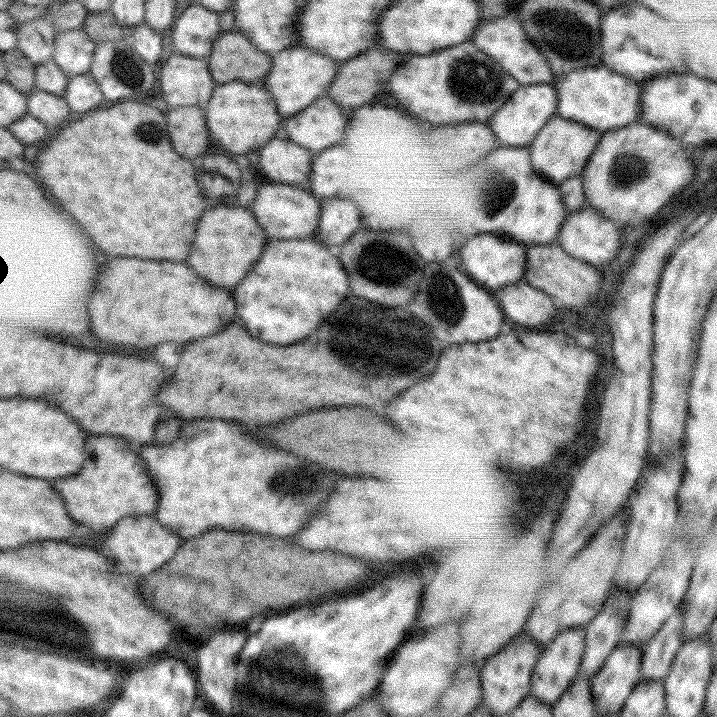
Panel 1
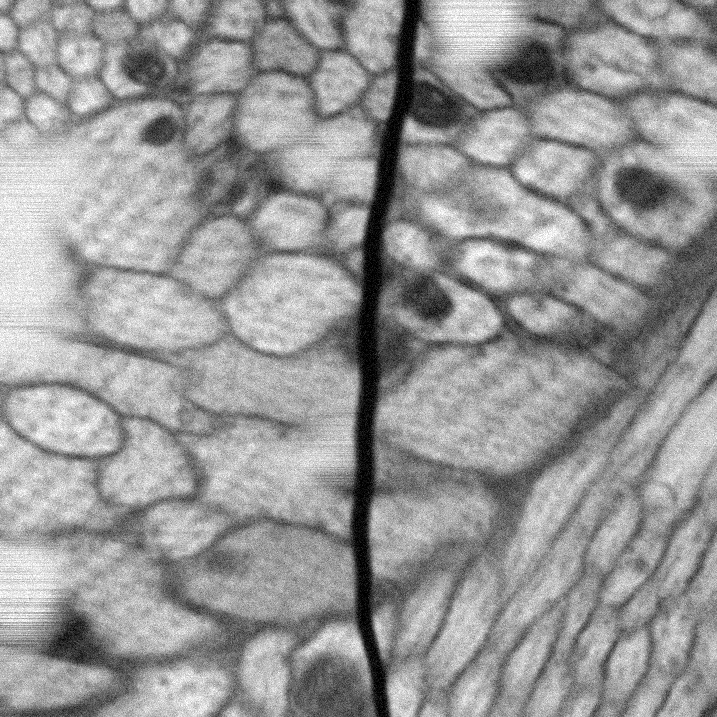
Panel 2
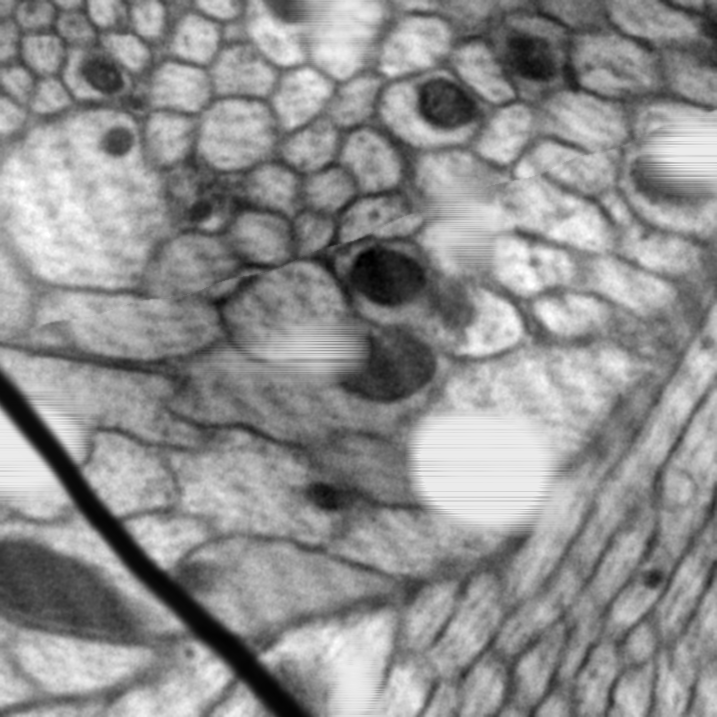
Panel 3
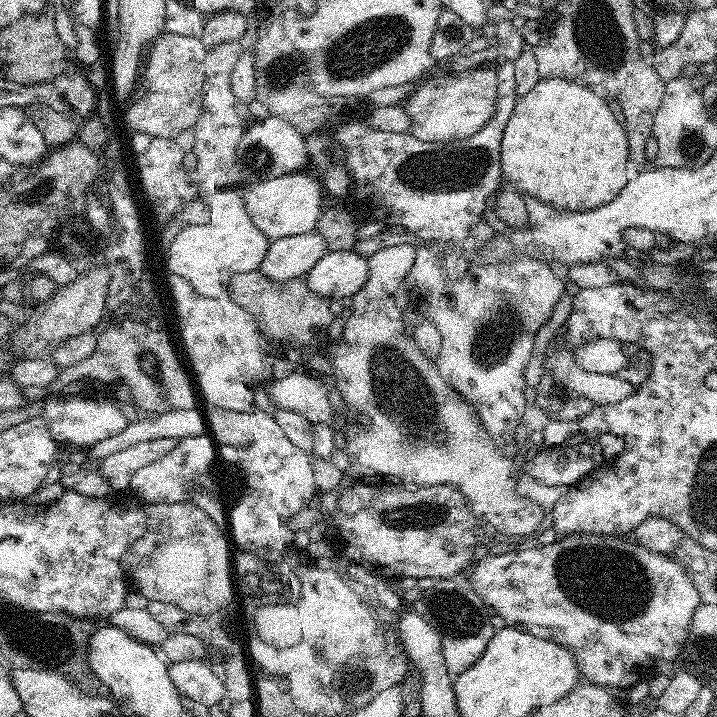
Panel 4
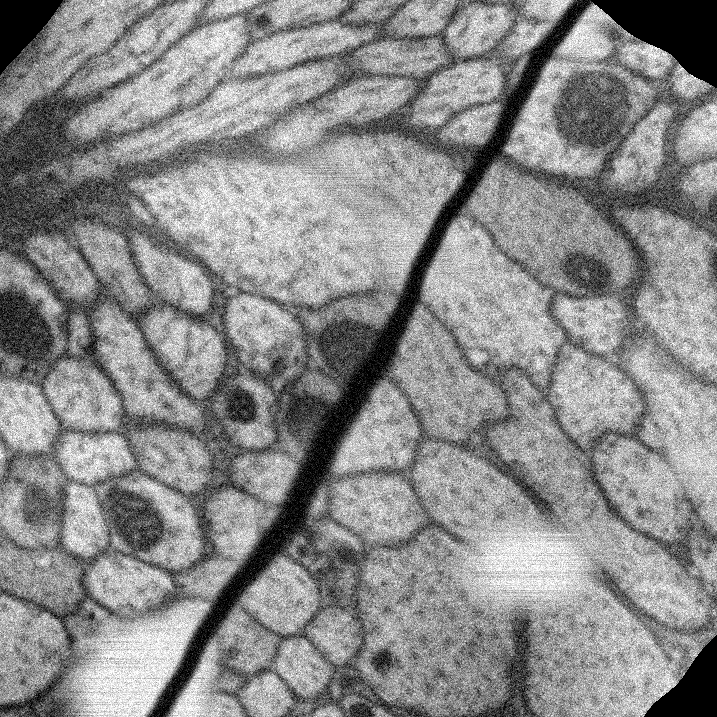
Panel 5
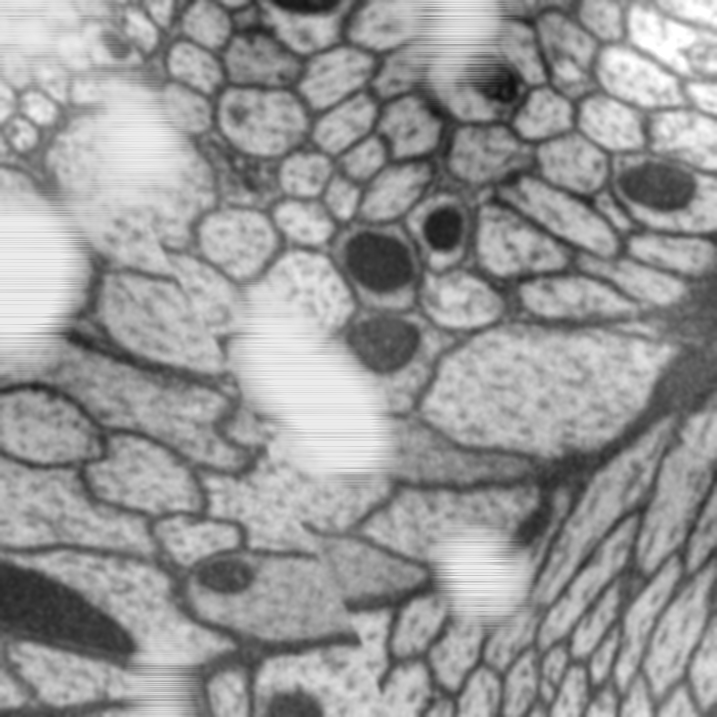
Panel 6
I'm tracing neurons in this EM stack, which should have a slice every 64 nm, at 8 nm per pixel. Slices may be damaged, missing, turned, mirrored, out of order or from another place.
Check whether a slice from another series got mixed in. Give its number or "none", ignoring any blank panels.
4

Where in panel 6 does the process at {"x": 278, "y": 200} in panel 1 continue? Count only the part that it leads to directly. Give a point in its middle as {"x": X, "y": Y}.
{"x": 302, "y": 223}

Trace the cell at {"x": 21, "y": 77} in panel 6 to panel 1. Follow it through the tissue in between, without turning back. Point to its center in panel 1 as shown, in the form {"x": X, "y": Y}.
{"x": 21, "y": 72}

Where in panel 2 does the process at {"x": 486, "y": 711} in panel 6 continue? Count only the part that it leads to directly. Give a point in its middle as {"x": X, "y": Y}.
{"x": 475, "y": 693}

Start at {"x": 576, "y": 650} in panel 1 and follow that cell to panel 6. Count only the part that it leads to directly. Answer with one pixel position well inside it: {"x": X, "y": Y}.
{"x": 521, "y": 685}

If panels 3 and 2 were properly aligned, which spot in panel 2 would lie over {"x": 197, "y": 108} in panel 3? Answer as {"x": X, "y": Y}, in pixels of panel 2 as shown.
{"x": 245, "y": 85}

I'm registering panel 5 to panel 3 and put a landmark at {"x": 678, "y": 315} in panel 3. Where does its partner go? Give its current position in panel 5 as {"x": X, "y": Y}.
{"x": 93, "y": 222}

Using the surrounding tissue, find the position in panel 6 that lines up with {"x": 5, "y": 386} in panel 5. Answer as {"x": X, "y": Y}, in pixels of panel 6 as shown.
{"x": 630, "y": 135}

